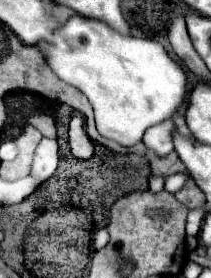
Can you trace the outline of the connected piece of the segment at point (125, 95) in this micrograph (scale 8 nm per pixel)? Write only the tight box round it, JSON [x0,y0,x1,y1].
[35,16,187,146]

